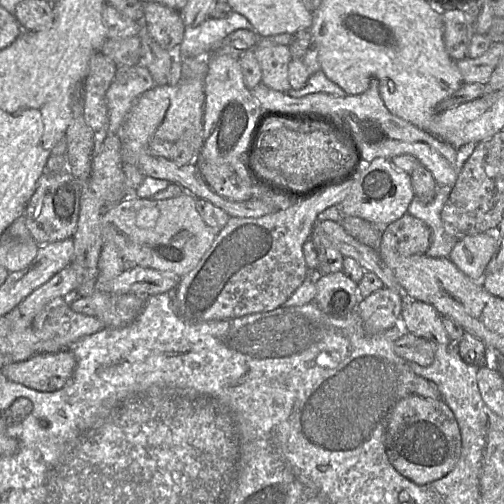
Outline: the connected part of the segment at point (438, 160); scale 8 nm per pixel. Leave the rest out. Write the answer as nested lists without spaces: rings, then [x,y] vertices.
[[[261,82],[251,90],[251,93],[263,112],[271,110],[300,116],[319,116],[347,126],[361,147],[365,164],[378,157],[391,160],[395,156],[409,154],[415,156],[432,173],[438,185],[451,188],[456,183],[463,164],[459,162],[457,149],[428,131],[392,114],[384,105],[377,88],[344,97],[313,93],[296,98],[288,93],[273,90]]]

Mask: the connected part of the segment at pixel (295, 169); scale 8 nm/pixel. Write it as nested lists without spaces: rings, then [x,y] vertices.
[[[272,117],[261,128],[252,164],[271,186],[290,193],[301,193],[348,177],[355,169],[356,159],[350,143],[325,124]]]

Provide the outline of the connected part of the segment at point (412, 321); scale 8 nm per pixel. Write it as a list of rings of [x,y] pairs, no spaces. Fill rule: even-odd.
[[[403,299],[401,320],[409,333],[430,340],[435,345],[452,343],[443,326],[442,315],[423,301]]]

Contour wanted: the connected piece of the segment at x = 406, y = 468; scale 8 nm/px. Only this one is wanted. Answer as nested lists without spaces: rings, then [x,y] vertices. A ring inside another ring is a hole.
[[[409,395],[395,406],[386,429],[385,448],[395,470],[417,485],[443,478],[453,470],[461,453],[457,420],[442,399]]]

